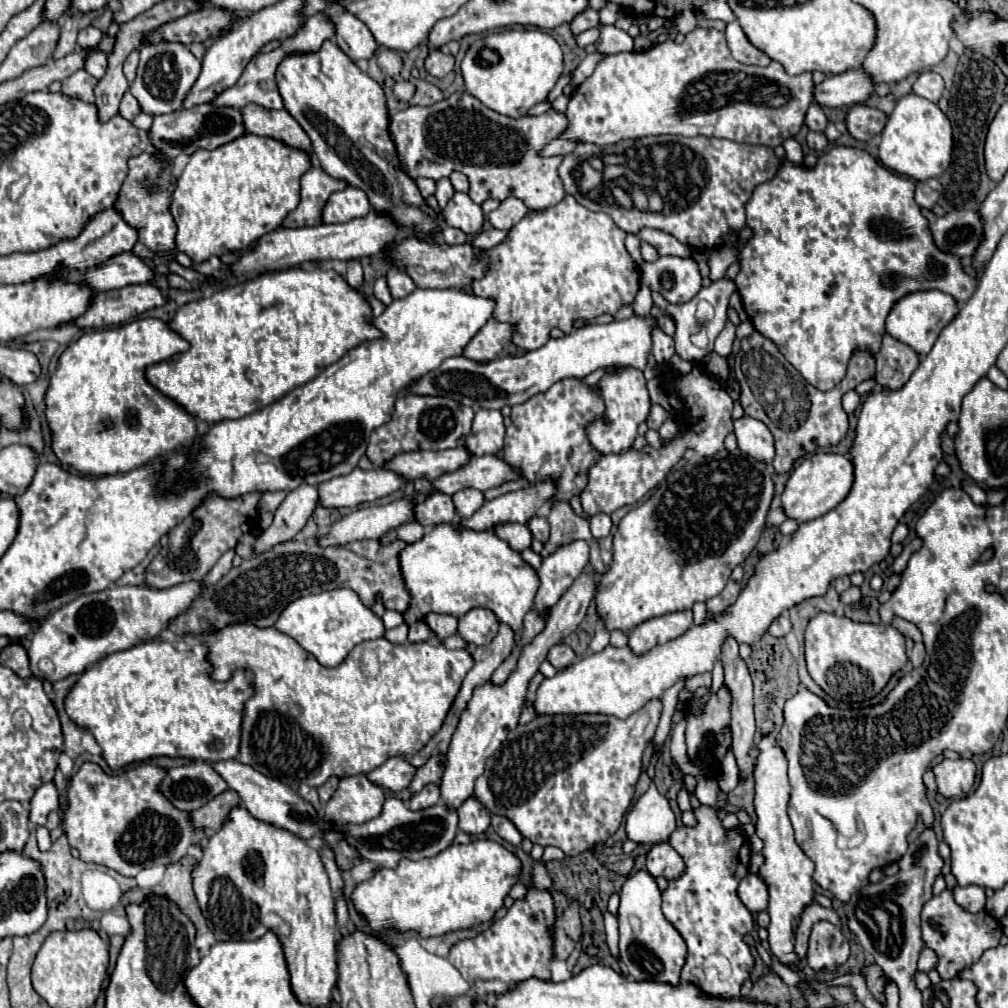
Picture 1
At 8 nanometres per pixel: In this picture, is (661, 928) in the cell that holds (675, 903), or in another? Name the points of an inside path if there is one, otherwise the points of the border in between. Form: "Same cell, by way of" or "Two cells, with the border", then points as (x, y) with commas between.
Two cells, with the border (662, 892), (663, 915), (677, 929), (679, 935), (683, 937), (684, 942), (687, 944), (687, 962), (681, 973), (682, 983)

